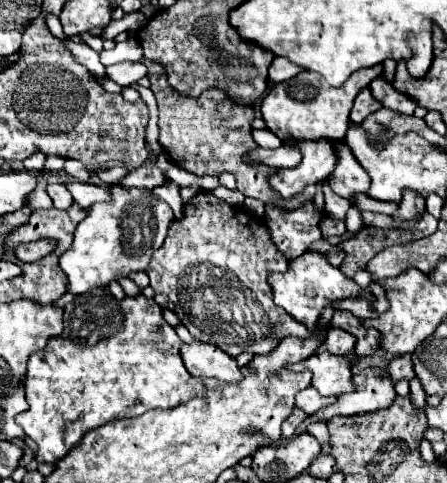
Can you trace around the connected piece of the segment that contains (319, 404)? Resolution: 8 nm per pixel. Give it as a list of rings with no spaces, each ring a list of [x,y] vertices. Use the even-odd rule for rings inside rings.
[[[314,386],[302,390],[296,398],[296,406],[302,408],[308,416],[316,414],[320,408],[326,408],[334,402],[336,402],[336,396],[322,396],[322,394],[318,394],[318,390],[314,390]]]

